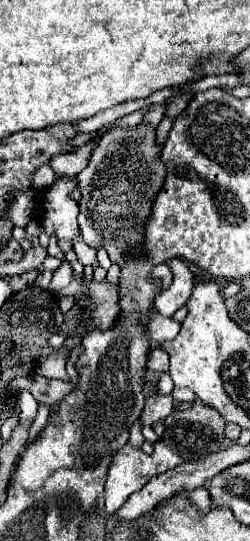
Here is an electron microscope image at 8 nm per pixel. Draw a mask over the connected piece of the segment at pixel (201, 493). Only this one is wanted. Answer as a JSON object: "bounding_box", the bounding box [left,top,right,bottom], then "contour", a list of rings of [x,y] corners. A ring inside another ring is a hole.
{"bounding_box":[190,488,210,514],"contour":[[[196,488],[196,490],[192,490],[190,492],[190,500],[192,500],[192,504],[198,508],[198,514],[208,514],[210,512],[210,494],[208,494],[208,490],[206,488]]]}

